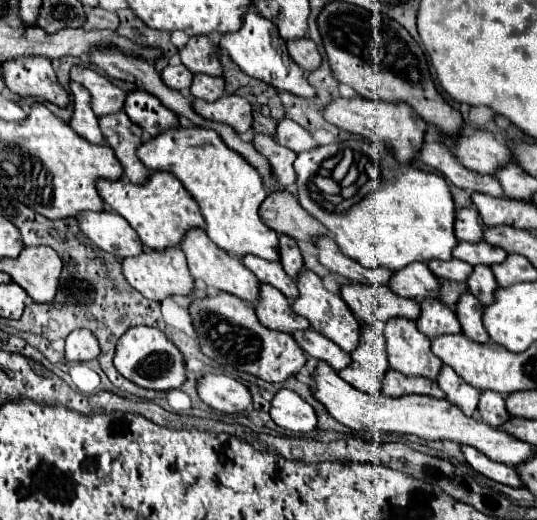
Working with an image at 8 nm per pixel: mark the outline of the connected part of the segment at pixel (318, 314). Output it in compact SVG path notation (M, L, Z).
M308 269L300 271L296 285L298 285L298 297L292 301L294 313L306 317L314 331L322 333L328 339L334 339L336 345L340 345L344 351L348 351L348 353L354 351L358 347L358 341L360 341L360 323L354 319L350 307L342 301L342 297L338 293L326 291L322 285L322 279Z

